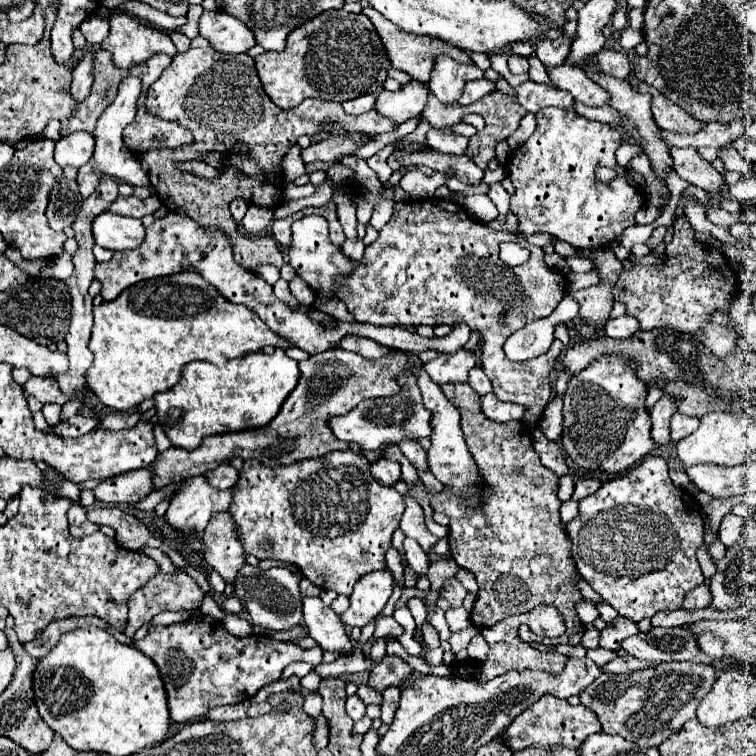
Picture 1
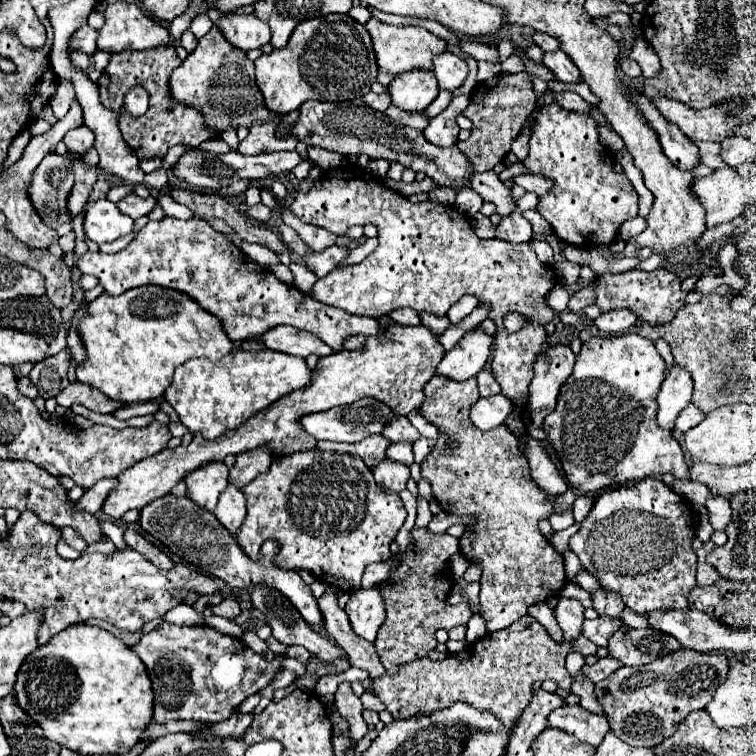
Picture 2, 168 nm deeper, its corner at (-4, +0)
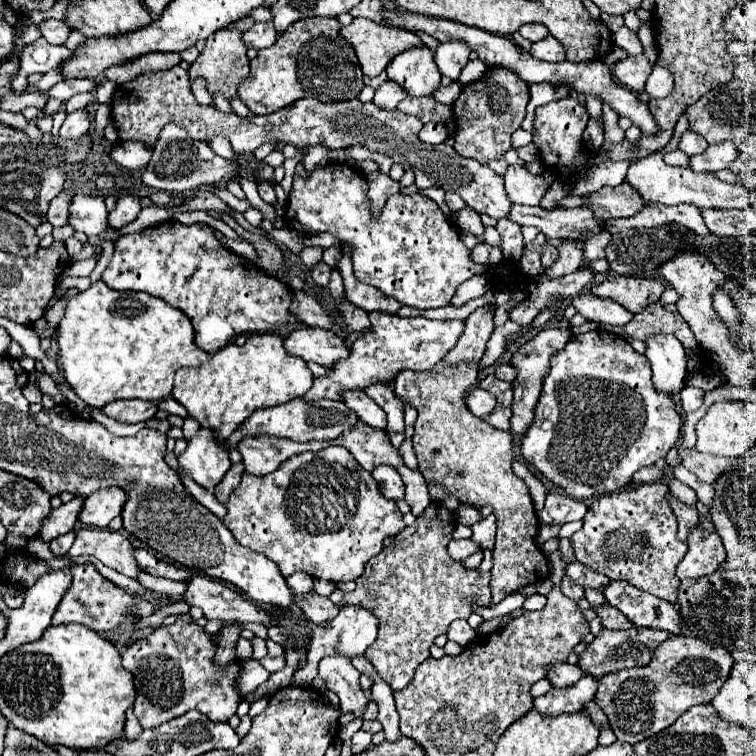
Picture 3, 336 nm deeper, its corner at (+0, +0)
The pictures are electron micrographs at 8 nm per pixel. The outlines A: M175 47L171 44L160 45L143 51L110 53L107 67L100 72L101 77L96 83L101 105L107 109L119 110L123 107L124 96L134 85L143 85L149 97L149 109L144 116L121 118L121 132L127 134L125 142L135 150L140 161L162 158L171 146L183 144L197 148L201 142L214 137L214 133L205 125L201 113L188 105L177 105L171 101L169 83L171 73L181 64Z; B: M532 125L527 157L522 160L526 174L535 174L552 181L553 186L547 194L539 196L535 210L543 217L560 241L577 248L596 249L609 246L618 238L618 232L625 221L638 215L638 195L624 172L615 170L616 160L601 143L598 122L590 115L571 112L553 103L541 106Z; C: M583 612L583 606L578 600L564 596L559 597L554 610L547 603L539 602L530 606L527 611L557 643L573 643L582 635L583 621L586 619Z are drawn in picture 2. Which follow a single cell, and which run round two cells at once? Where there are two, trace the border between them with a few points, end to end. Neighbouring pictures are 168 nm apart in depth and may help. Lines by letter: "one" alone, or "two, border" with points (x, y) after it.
A: one
B: one
C: two, border (554, 610), (553, 614), (564, 640)

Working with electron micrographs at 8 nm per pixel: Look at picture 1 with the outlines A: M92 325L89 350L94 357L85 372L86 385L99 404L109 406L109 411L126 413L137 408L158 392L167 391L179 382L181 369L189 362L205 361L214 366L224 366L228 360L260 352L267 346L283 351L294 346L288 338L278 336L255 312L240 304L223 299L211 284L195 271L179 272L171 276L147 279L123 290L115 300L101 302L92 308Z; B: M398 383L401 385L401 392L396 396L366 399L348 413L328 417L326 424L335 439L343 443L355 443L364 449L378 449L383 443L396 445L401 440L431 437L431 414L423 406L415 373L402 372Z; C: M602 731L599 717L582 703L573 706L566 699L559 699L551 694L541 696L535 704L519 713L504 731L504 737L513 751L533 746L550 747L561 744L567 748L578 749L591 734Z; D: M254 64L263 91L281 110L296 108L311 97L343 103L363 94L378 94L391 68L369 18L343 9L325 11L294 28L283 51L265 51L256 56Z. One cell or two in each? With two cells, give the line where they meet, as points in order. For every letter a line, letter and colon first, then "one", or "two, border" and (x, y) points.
A: one
B: one
C: one
D: one

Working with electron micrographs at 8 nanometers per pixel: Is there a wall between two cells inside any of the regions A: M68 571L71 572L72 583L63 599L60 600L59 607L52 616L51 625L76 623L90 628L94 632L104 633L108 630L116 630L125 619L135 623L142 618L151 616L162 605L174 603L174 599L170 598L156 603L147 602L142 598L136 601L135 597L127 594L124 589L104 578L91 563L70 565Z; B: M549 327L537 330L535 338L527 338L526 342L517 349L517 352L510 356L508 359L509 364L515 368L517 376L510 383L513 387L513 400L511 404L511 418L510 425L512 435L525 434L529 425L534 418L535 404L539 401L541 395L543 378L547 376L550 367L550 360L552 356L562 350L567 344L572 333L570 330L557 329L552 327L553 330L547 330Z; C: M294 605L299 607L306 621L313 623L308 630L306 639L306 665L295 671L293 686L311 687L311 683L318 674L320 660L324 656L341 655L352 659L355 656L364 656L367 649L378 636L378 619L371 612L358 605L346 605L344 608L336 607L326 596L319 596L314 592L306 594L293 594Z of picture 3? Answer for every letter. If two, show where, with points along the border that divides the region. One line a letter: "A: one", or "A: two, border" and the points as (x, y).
A: one
B: one
C: two, border (339, 609), (326, 622), (313, 625)

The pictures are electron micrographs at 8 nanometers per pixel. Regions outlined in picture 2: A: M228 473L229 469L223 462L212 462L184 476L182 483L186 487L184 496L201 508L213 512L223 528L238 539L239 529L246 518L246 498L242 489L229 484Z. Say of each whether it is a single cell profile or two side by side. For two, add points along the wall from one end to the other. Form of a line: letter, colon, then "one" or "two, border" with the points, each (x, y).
A: two, border (229, 484), (218, 496), (213, 511)

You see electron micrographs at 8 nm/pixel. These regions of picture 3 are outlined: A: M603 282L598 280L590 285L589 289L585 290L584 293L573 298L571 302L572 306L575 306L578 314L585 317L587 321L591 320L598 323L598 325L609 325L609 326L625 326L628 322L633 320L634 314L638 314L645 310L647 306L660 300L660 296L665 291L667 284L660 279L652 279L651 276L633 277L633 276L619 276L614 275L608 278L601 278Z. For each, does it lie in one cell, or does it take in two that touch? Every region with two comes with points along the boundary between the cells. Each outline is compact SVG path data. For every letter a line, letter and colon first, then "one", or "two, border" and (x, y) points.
A: two, border (588, 290), (595, 295), (620, 303), (633, 315)

